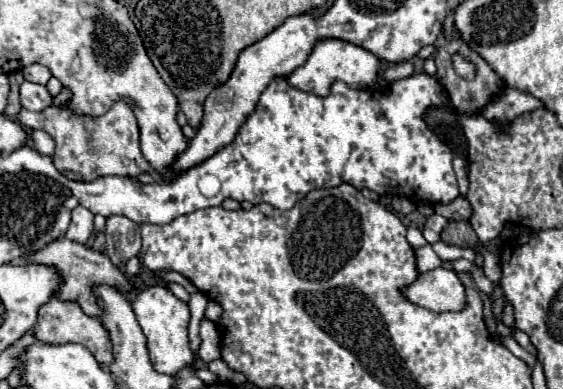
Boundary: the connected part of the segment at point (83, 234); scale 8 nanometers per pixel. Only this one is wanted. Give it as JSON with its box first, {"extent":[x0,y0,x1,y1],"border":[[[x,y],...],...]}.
{"extent":[66,208,94,242],"border":[[[74,208],[72,210],[72,222],[66,230],[66,238],[74,242],[88,242],[94,226],[94,214],[86,208]]]}

